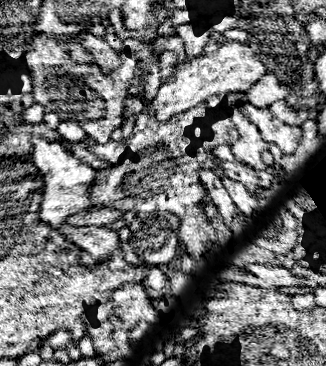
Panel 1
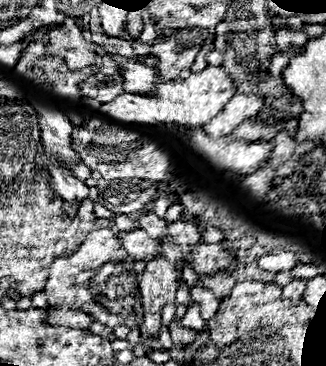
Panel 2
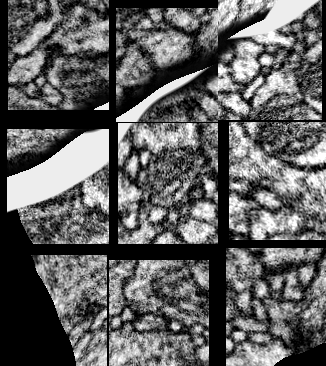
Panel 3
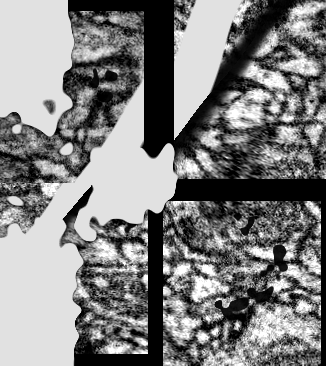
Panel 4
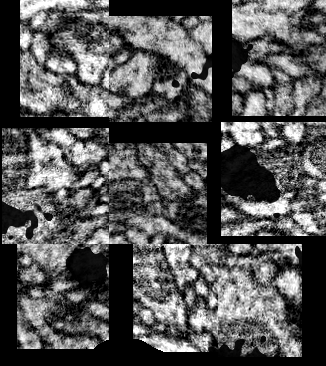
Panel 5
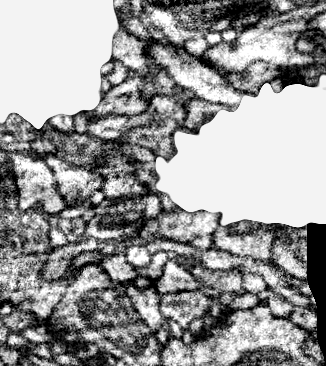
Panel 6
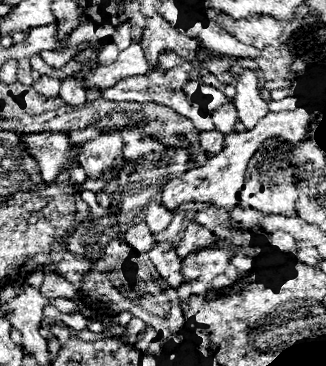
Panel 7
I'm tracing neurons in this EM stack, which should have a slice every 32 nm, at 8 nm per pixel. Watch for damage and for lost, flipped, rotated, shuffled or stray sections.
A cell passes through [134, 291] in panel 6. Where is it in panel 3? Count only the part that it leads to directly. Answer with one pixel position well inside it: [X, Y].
[237, 268]

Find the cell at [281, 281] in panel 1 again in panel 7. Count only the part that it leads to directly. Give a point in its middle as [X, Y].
[282, 241]

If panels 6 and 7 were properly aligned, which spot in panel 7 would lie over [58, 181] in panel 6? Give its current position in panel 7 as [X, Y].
[77, 151]

